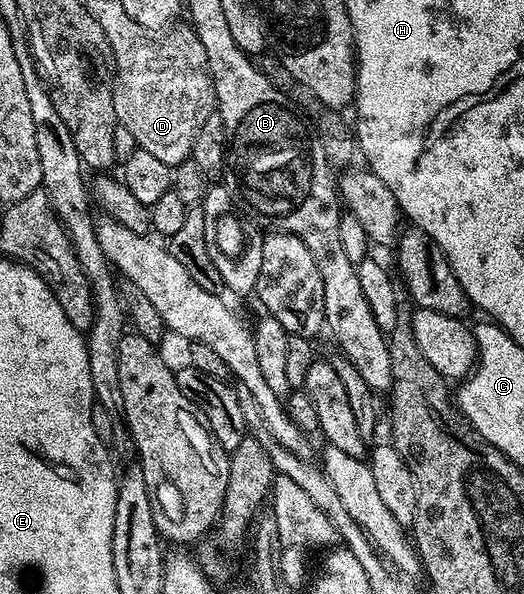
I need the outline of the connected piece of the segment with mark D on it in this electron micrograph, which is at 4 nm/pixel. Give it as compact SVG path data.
M191 24L179 25L162 32L132 25L132 77L120 77L120 89L112 89L118 124L134 135L139 148L170 167L191 158L202 123L217 112L206 51Z

